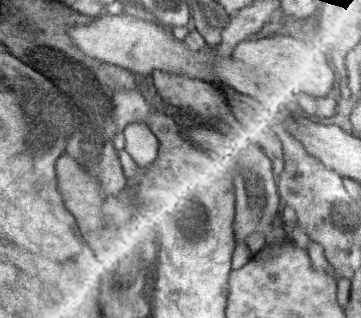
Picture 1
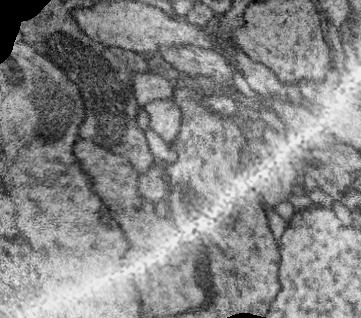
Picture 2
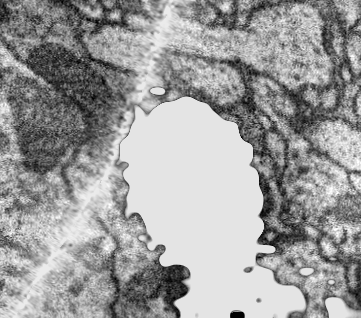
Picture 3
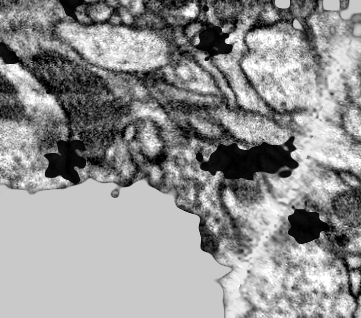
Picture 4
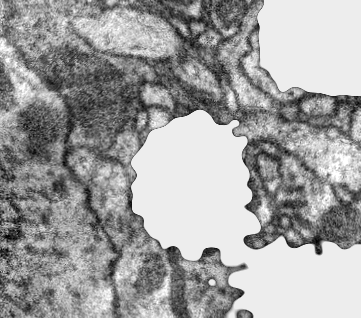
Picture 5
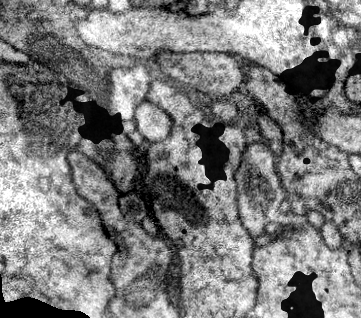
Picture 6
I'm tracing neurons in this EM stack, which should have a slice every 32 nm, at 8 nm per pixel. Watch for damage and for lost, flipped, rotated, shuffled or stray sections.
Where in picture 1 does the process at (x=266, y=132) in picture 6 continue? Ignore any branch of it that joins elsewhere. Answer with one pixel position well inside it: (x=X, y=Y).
(x=272, y=145)

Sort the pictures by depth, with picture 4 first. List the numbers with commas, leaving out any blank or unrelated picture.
4, 5, 2, 1, 3, 6

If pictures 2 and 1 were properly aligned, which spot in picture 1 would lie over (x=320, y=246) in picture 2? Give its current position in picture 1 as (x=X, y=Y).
(x=283, y=286)

